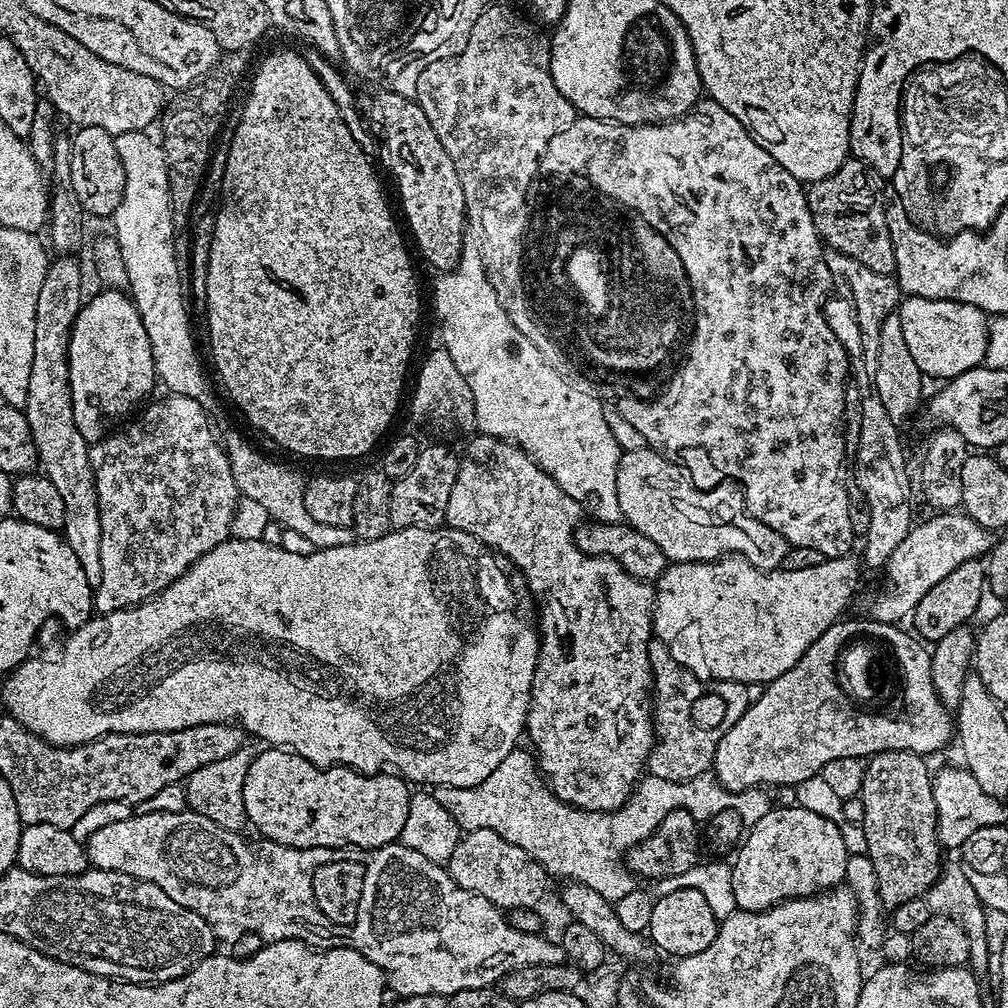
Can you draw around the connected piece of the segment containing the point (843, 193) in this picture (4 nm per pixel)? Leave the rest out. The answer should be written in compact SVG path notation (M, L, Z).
M849 158L845 160L844 165L837 172L815 181L807 189L806 195L808 197L808 209L814 218L816 232L831 251L846 254L850 258L854 258L854 262L862 262L862 266L870 266L870 270L874 270L874 274L890 276L895 273L894 242L888 229L886 181L883 176L878 175L864 161Z

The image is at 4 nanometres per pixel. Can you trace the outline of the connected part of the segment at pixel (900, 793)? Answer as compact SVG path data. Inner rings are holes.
M890 750L876 753L867 761L864 769L864 781L858 795L865 804L862 827L868 846L867 856L874 862L876 871L874 887L880 891L881 905L888 910L896 909L911 899L923 897L932 889L942 871L942 845L936 834L936 803L932 789L933 777L930 772L928 776L928 763L925 757L913 752Z

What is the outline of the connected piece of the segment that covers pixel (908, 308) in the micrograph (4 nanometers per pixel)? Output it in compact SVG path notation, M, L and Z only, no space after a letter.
M904 296L898 305L902 331L918 370L925 377L941 376L947 382L952 377L984 364L988 349L989 317L981 308L959 304L956 300L931 300Z

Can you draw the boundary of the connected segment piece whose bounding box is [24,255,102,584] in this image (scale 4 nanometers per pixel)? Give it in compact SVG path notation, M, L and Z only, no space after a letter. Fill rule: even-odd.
M71 255L55 257L49 263L46 281L39 292L34 365L31 367L24 413L43 473L57 487L66 505L67 516L62 529L65 540L79 558L88 580L96 584L102 578L100 495L90 445L78 430L75 420L69 384L68 352L72 329L84 305L82 268L76 260Z

